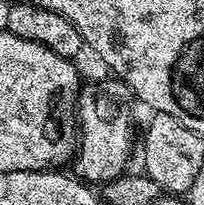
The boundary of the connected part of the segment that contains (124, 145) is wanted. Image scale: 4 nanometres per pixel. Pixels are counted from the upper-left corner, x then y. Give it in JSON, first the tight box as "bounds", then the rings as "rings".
{"bounds":[74,90,131,185],"rings":[[[81,90],[78,102],[78,146],[74,152],[74,171],[79,178],[89,185],[108,185],[123,176],[131,139],[127,121],[116,112],[115,105],[102,92]]]}

